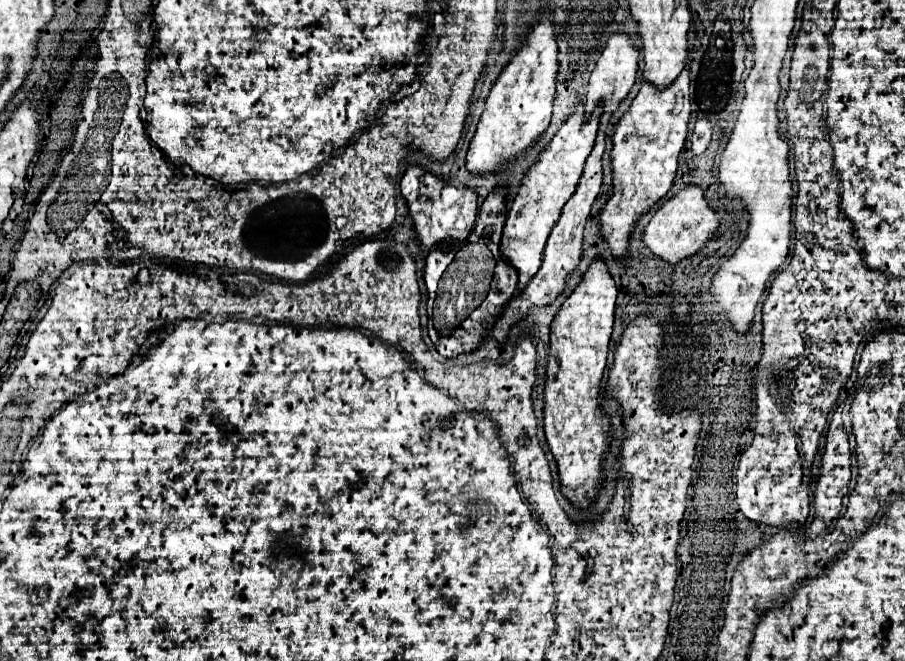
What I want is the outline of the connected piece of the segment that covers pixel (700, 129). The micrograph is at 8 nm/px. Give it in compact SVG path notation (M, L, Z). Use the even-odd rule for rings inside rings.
M696 122L692 130L692 152L694 154L704 154L712 138L712 124L710 122Z

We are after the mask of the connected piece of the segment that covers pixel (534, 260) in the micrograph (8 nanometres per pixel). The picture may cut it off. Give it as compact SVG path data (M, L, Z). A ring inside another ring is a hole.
M578 102L572 114L560 124L558 132L552 136L548 146L538 154L538 160L528 168L522 178L520 190L512 202L508 212L508 220L502 234L502 256L518 270L518 286L520 290L530 282L530 278L538 272L542 264L542 250L550 230L554 228L562 206L574 194L576 184L580 180L584 162L594 146L598 120L600 120L600 104L596 104L590 118L584 116L584 102Z

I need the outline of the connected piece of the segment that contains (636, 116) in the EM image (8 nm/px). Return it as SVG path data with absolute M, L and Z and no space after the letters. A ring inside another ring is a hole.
M690 66L680 72L678 80L674 80L668 88L656 88L654 84L642 82L638 96L632 100L630 108L624 112L620 122L616 124L616 132L612 136L612 168L614 168L614 194L602 210L600 228L606 242L612 248L614 258L622 258L628 252L628 236L640 218L656 200L660 200L672 186L676 170L678 170L678 154L684 148L688 120L690 120ZM680 102L680 112L676 114L676 106Z

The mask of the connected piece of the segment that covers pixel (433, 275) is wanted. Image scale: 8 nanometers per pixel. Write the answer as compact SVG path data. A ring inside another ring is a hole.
M438 246L434 250L428 252L426 256L426 268L424 268L424 282L426 282L426 288L428 288L428 296L430 296L430 302L434 302L436 298L436 288L438 288L438 280L444 272L444 268L448 268L448 264L452 262L452 252L456 250L458 246L452 246L446 254L444 250Z

